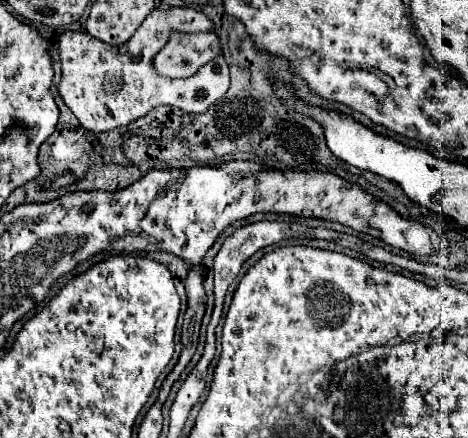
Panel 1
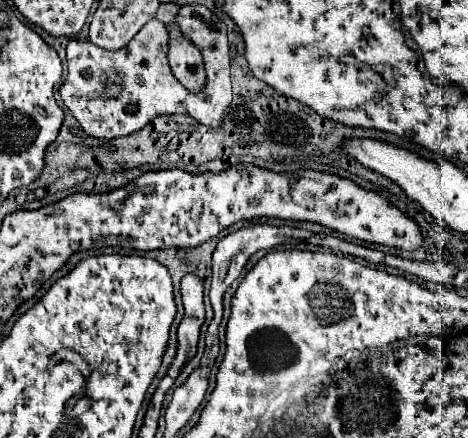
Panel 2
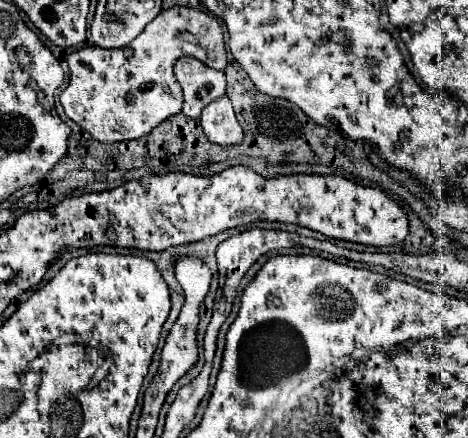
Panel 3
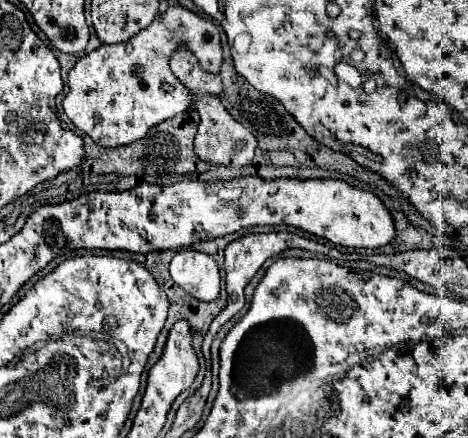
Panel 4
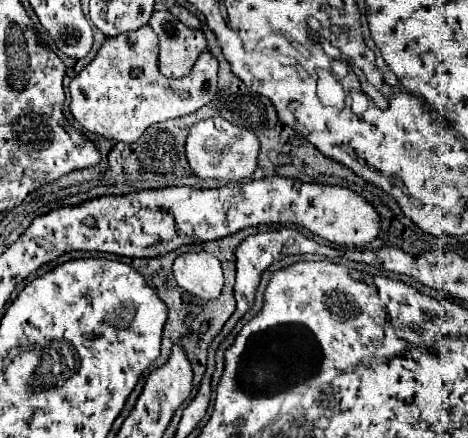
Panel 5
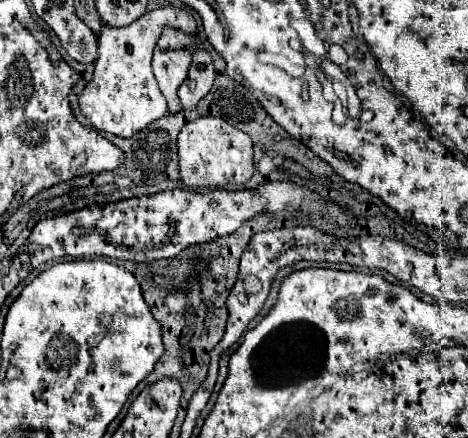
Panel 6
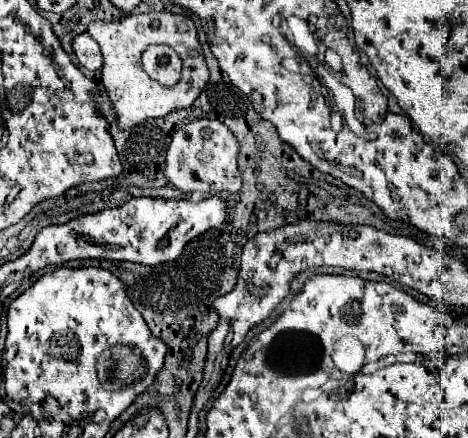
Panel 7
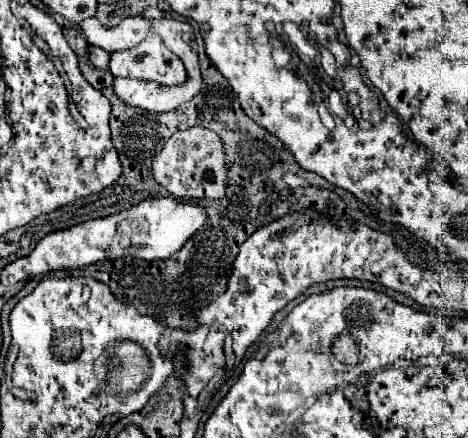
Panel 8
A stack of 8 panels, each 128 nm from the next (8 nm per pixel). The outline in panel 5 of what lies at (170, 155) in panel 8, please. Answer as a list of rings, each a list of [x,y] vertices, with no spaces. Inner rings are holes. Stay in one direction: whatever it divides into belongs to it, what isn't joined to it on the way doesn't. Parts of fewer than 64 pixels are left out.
[[[208,118],[194,124],[186,138],[186,158],[192,168],[192,174],[202,180],[230,180],[244,182],[256,170],[258,140],[252,132],[230,124],[224,118]]]

